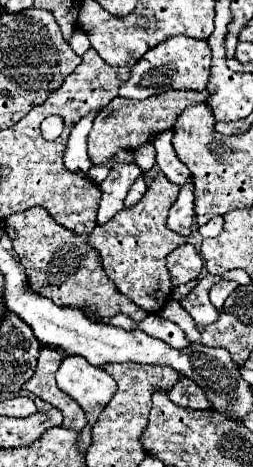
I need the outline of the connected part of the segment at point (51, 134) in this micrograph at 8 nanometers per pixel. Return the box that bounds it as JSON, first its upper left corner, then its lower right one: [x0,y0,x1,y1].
[42,115,64,141]

